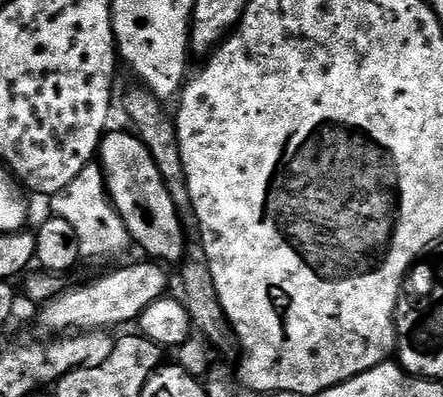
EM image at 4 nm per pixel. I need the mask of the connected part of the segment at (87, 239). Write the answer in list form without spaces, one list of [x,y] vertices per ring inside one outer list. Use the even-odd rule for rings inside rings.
[[[98,164],[87,165],[69,187],[50,198],[50,212],[56,217],[67,220],[77,231],[77,239],[81,239],[83,257],[119,257],[133,242],[121,215],[107,193],[107,181]]]

